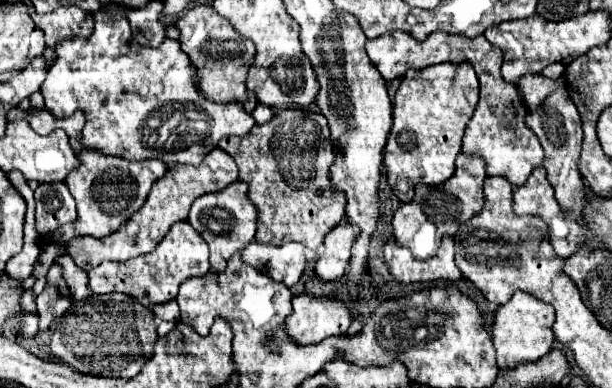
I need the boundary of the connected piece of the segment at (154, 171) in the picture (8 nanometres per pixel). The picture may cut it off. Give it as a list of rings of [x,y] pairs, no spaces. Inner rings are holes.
[[[42,111],[42,115],[30,115],[28,113],[26,119],[30,121],[30,125],[38,133],[44,133],[44,135],[48,131],[54,131],[54,129],[62,127],[68,133],[70,143],[76,149],[78,159],[80,159],[80,167],[76,167],[74,171],[70,171],[70,175],[66,177],[66,185],[68,185],[72,197],[76,199],[78,217],[76,217],[74,223],[64,225],[64,227],[58,227],[54,233],[48,233],[48,235],[42,237],[42,239],[46,239],[40,245],[42,257],[34,263],[34,271],[32,271],[32,275],[36,277],[36,285],[32,287],[32,291],[34,291],[34,295],[38,295],[46,287],[46,273],[48,273],[50,265],[54,263],[54,257],[66,247],[68,241],[72,241],[74,237],[80,237],[80,235],[106,237],[106,235],[114,233],[122,223],[126,223],[130,219],[132,213],[136,213],[146,203],[146,197],[148,197],[152,185],[160,177],[166,175],[168,167],[162,161],[138,161],[138,163],[130,163],[130,161],[124,161],[124,159],[118,159],[118,157],[102,155],[100,151],[86,151],[86,149],[80,151],[78,131],[82,129],[82,123],[84,123],[82,115],[74,115],[70,119],[54,119],[54,117],[50,117],[48,111]]]

